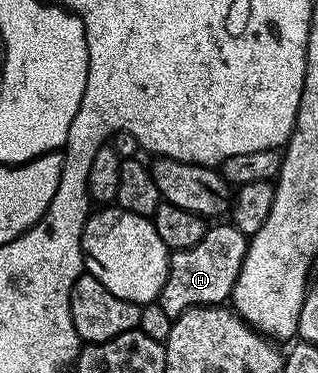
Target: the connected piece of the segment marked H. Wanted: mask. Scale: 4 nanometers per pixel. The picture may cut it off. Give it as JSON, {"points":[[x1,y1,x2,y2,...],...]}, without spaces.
{"points":[[233,224,211,225,205,236,192,244,192,248,173,251,168,276,158,294,157,304,170,319,179,318,185,310,191,310,194,306,223,305,234,293,234,285,244,264,247,241,247,235,241,234]]}

